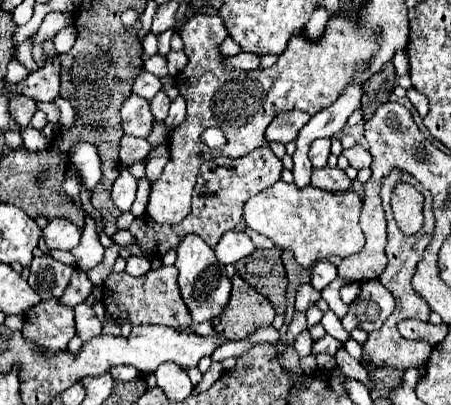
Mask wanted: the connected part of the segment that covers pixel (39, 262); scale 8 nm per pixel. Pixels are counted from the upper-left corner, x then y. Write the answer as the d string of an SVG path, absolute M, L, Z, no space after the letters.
M49 255L35 257L31 261L29 269L31 269L31 273L29 273L27 281L29 281L31 289L39 293L41 301L47 301L51 297L61 297L61 293L65 291L69 279L71 279L71 273L73 273L73 267L59 263Z

